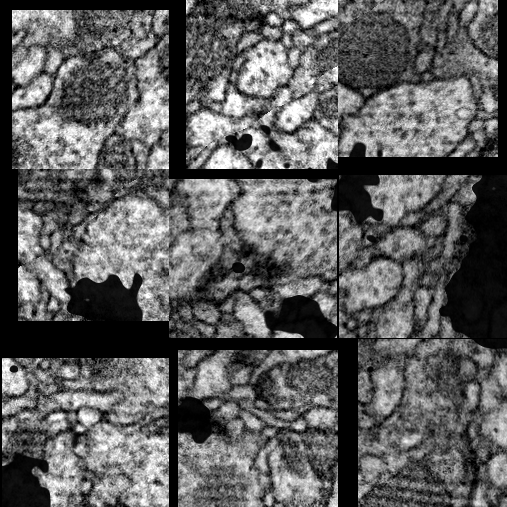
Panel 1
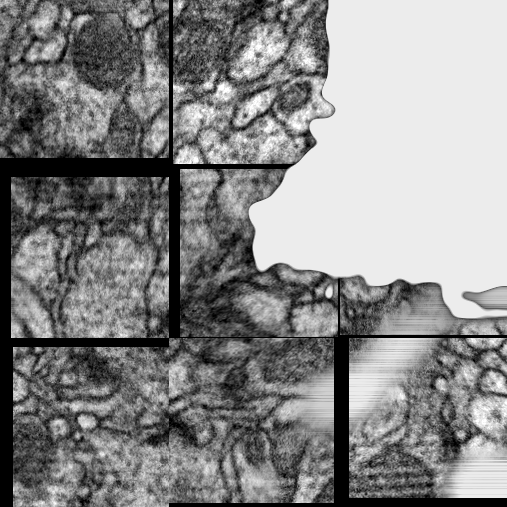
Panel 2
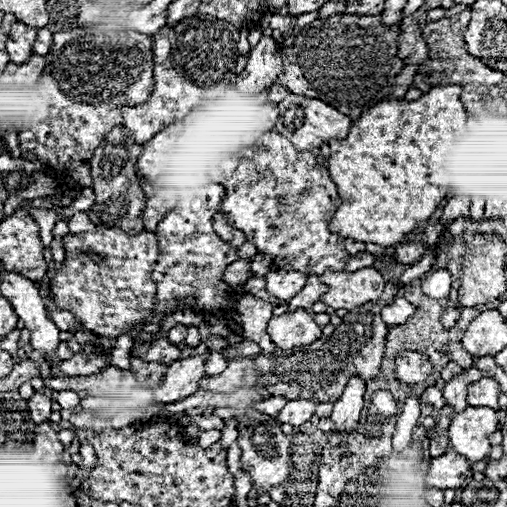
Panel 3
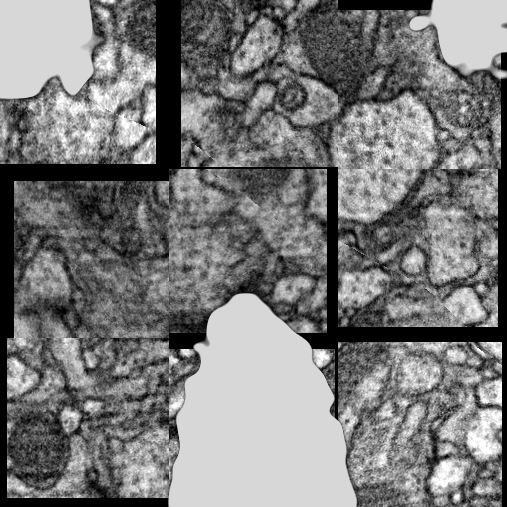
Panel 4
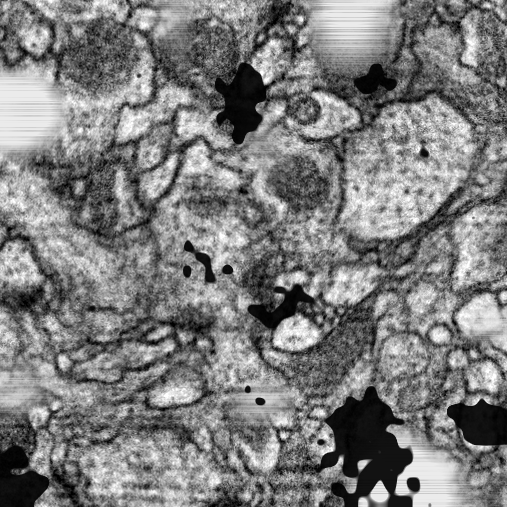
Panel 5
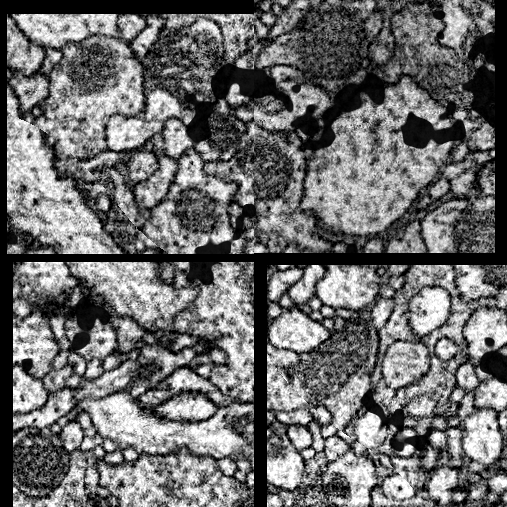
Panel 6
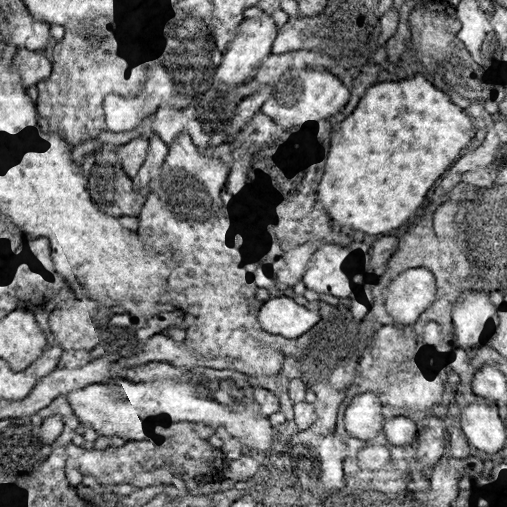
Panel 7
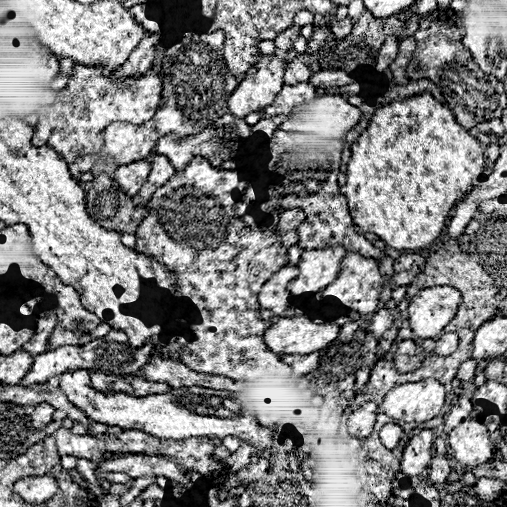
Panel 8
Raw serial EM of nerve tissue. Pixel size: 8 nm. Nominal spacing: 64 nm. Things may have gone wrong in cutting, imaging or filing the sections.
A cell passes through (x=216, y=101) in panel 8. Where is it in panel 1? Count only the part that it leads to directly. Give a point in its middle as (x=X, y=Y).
(x=194, y=56)

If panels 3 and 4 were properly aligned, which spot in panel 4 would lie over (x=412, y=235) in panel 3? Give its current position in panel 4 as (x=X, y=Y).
(x=388, y=215)

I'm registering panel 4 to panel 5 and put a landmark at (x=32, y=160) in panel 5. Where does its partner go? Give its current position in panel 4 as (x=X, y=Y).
(x=33, y=158)

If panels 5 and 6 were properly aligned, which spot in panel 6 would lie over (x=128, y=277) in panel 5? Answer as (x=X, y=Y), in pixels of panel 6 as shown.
(x=151, y=287)

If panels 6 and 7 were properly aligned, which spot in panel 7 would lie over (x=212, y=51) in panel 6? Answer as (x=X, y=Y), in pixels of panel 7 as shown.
(x=206, y=24)

